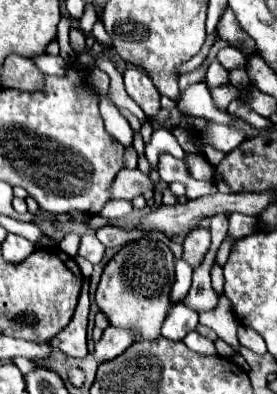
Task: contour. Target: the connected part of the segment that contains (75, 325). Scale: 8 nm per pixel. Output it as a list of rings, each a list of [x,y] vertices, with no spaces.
[[[83,282],[79,304],[75,308],[71,322],[67,324],[67,328],[63,328],[63,332],[53,336],[49,342],[53,348],[59,348],[67,356],[77,356],[77,358],[87,356],[87,314],[89,314],[87,290],[89,290],[89,284]]]

